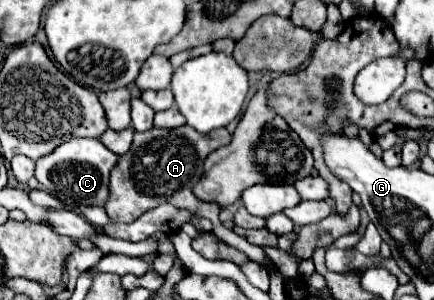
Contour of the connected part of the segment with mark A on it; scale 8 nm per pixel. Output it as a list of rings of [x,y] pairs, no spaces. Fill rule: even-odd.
[[[182,125],[176,129],[152,127],[150,131],[144,131],[144,133],[134,131],[134,139],[132,139],[128,153],[124,153],[118,159],[118,163],[112,167],[112,173],[110,173],[110,185],[108,185],[110,197],[104,203],[108,217],[114,223],[132,223],[142,213],[146,213],[162,203],[170,203],[174,207],[184,207],[188,211],[196,211],[198,217],[210,219],[213,225],[212,232],[219,239],[246,254],[251,261],[267,265],[269,259],[261,247],[250,244],[245,238],[223,226],[219,219],[220,205],[218,203],[200,201],[192,193],[194,185],[202,177],[204,159],[212,151],[216,151],[218,147],[224,147],[228,143],[230,143],[230,133],[226,129],[214,129],[206,135],[194,131],[190,125]]]

